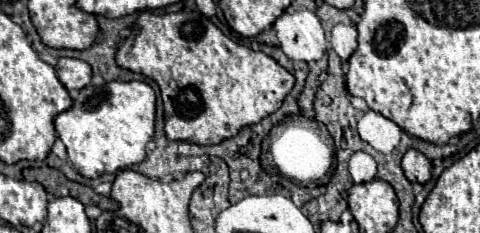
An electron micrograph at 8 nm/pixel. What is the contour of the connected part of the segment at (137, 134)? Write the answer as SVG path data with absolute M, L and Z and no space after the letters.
M106 82L104 86L86 86L78 92L70 110L56 116L56 132L68 150L68 162L86 178L100 178L104 174L114 174L132 164L140 164L146 158L146 144L154 136L156 120L156 94L146 82Z

